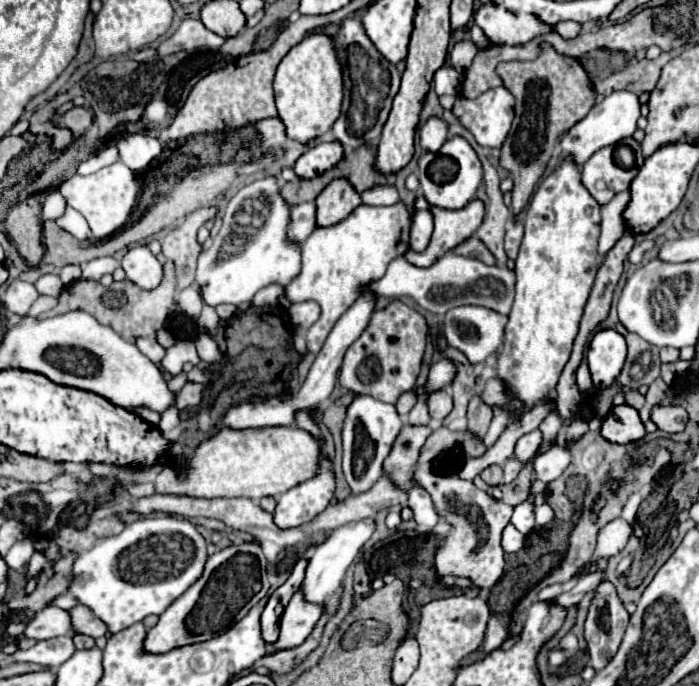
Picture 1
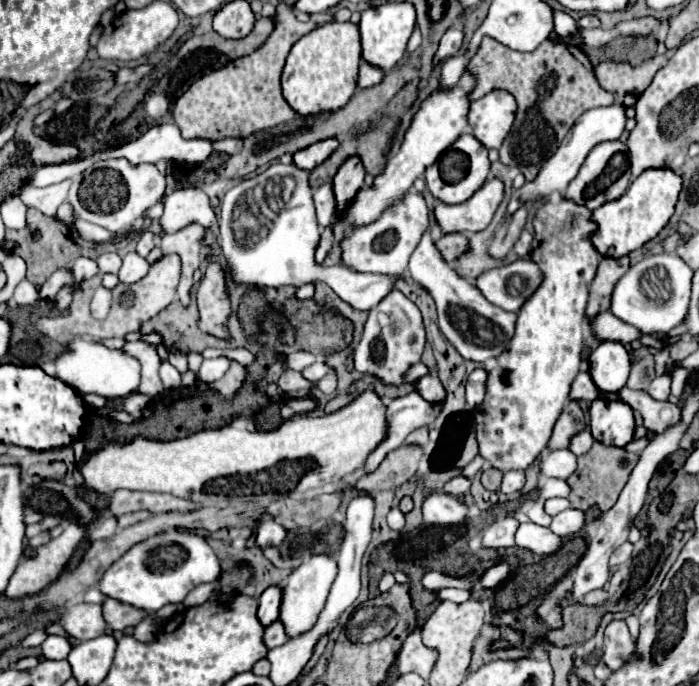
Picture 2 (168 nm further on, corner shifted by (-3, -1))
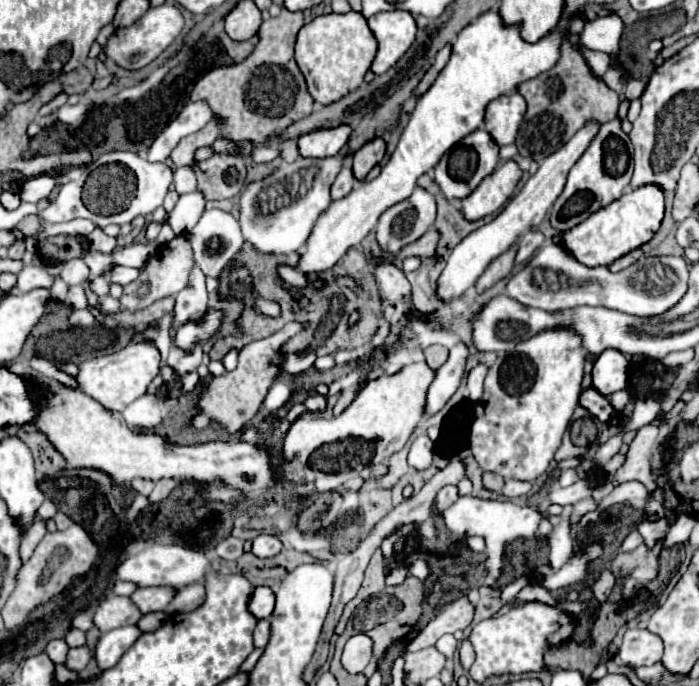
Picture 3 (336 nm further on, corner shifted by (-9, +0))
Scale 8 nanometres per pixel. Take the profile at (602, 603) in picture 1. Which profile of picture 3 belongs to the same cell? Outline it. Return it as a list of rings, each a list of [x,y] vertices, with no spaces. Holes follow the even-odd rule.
[[[632,628],[626,630],[622,638],[618,658],[628,666],[652,666],[660,662],[662,652],[664,652],[664,644],[660,636],[652,634],[650,630]]]

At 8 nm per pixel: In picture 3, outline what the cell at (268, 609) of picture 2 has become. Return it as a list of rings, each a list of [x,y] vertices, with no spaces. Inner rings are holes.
[[[260,586],[260,588],[256,588],[254,594],[252,594],[250,604],[248,604],[248,610],[250,610],[256,618],[270,618],[272,612],[274,612],[274,602],[276,602],[276,596],[274,596],[272,588]]]

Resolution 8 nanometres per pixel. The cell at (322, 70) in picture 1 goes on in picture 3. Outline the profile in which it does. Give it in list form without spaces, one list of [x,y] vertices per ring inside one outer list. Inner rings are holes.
[[[332,12],[314,18],[298,32],[296,40],[296,62],[306,78],[310,96],[320,104],[332,104],[356,90],[364,82],[364,74],[370,70],[376,48],[376,38],[368,28],[366,18],[358,12]]]

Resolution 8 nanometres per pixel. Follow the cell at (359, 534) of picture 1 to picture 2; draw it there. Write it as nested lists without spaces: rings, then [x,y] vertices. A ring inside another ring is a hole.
[[[314,555],[288,575],[286,585],[282,587],[282,603],[280,603],[280,611],[278,611],[280,613],[278,621],[284,623],[284,631],[290,639],[294,639],[314,627],[320,611],[324,609],[324,603],[326,603],[326,597],[330,593],[334,579],[336,579],[336,573],[338,573],[338,565],[332,555]]]

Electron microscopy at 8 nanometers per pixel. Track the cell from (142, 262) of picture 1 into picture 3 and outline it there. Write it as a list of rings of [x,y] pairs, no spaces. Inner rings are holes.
[[[118,266],[118,268],[114,268],[114,270],[110,272],[110,280],[116,282],[116,284],[126,286],[126,284],[130,284],[132,280],[136,280],[138,274],[140,274],[138,268],[124,268],[124,266]]]

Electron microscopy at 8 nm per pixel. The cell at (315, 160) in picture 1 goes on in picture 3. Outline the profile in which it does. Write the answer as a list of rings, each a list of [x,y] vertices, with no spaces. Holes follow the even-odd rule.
[[[338,126],[334,130],[316,130],[300,138],[300,154],[306,158],[330,158],[336,156],[348,142],[350,128]]]

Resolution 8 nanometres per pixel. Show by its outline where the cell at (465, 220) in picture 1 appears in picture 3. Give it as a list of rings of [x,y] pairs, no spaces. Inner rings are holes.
[[[512,160],[498,166],[494,174],[490,174],[490,178],[484,178],[480,182],[474,194],[462,200],[462,216],[468,222],[476,222],[484,216],[498,212],[512,196],[520,176],[522,176],[522,170]]]

